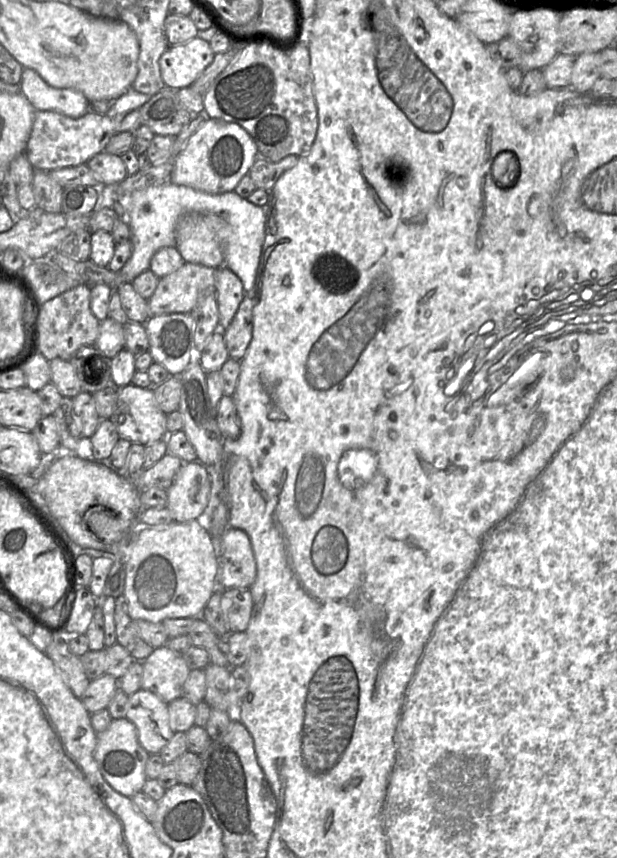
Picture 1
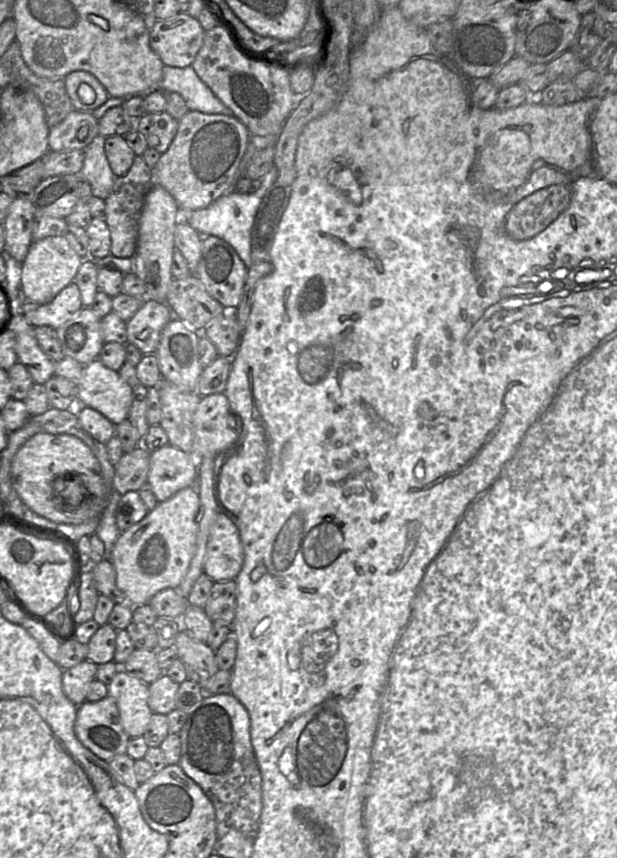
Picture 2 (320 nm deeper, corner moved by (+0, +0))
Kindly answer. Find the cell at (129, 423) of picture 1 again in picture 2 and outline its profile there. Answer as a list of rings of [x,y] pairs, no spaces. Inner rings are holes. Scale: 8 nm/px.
[[[99,358],[84,366],[83,377],[78,384],[78,407],[91,407],[118,425],[129,417],[132,401],[133,388],[121,377],[118,371],[105,366]]]

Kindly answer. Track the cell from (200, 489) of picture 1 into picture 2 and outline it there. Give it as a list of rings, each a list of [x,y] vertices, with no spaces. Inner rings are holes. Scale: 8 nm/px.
[[[167,444],[150,451],[148,482],[159,502],[166,501],[179,490],[195,486],[198,481],[198,459]]]

